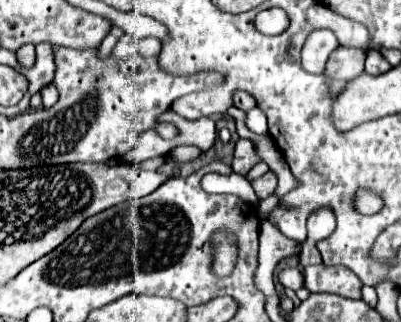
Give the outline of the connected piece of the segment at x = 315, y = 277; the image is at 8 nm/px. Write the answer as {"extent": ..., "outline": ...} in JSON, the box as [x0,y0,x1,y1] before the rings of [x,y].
{"extent":[303,265,360,297],"outline":[[[328,265],[307,266],[303,269],[304,287],[310,293],[334,293],[340,297],[360,297],[360,279],[346,267]]]}

